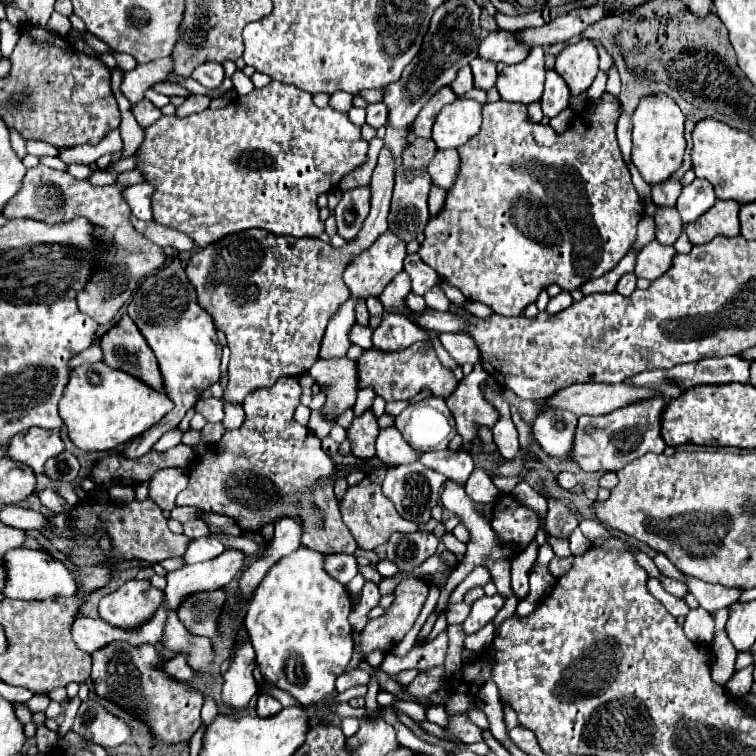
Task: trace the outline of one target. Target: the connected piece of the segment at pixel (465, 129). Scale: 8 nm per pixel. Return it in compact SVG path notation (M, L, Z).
M458 97L452 105L446 105L434 123L432 139L438 149L458 149L480 131L482 105L476 99Z

